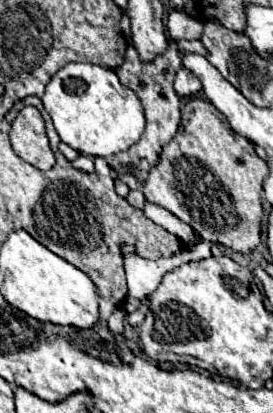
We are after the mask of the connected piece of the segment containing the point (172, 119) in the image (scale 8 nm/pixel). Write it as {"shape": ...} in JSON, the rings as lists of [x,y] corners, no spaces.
{"shape":[[[174,41],[168,45],[166,53],[162,53],[150,65],[146,65],[146,63],[138,61],[136,49],[128,43],[126,61],[116,69],[116,75],[124,87],[132,89],[138,95],[138,99],[144,107],[144,115],[146,115],[146,129],[144,129],[142,137],[126,151],[110,155],[110,157],[94,157],[92,161],[94,161],[94,169],[98,175],[120,179],[130,189],[140,189],[140,185],[146,181],[150,169],[158,163],[158,155],[160,155],[162,147],[174,137],[174,133],[178,131],[178,125],[180,125],[180,97],[176,95],[172,83],[174,83],[176,71],[182,65],[182,53],[208,55],[202,41]]]}

